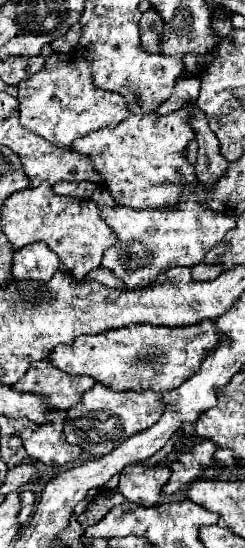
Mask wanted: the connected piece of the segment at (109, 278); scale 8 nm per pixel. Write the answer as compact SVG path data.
M96 268L96 270L92 270L92 272L88 272L84 278L82 278L84 282L100 282L100 284L104 284L104 286L114 286L114 288L126 288L124 286L124 282L118 278L118 276L114 276L108 268Z

